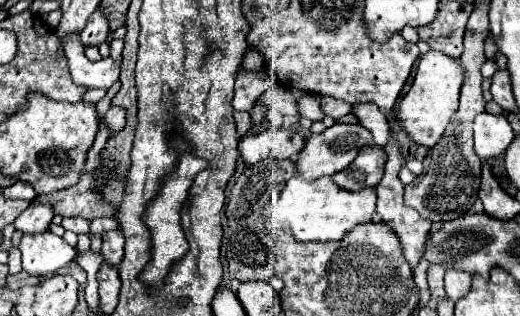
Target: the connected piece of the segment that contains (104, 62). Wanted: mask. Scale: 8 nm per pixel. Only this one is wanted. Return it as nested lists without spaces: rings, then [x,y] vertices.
[[[72,33],[70,37],[66,35],[64,41],[62,41],[62,47],[64,47],[64,53],[66,53],[68,67],[70,67],[74,83],[84,85],[88,89],[94,89],[94,87],[108,89],[118,81],[120,61],[108,57],[108,59],[100,59],[98,63],[92,63],[84,55],[84,47],[80,43],[78,33]]]

